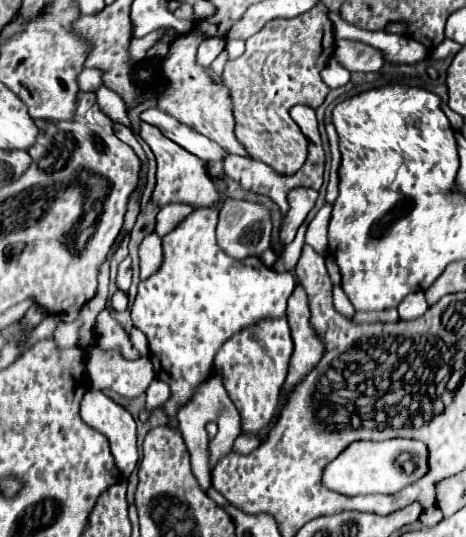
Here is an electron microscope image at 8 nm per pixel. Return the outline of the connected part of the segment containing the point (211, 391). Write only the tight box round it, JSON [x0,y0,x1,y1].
[178,377,241,491]

